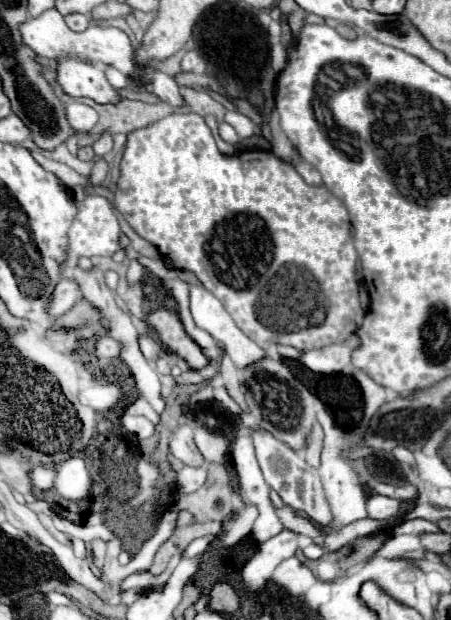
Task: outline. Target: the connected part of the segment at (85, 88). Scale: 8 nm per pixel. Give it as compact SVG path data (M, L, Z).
M63 58L59 60L57 80L69 96L87 96L99 104L119 102L119 92L107 82L101 64Z

